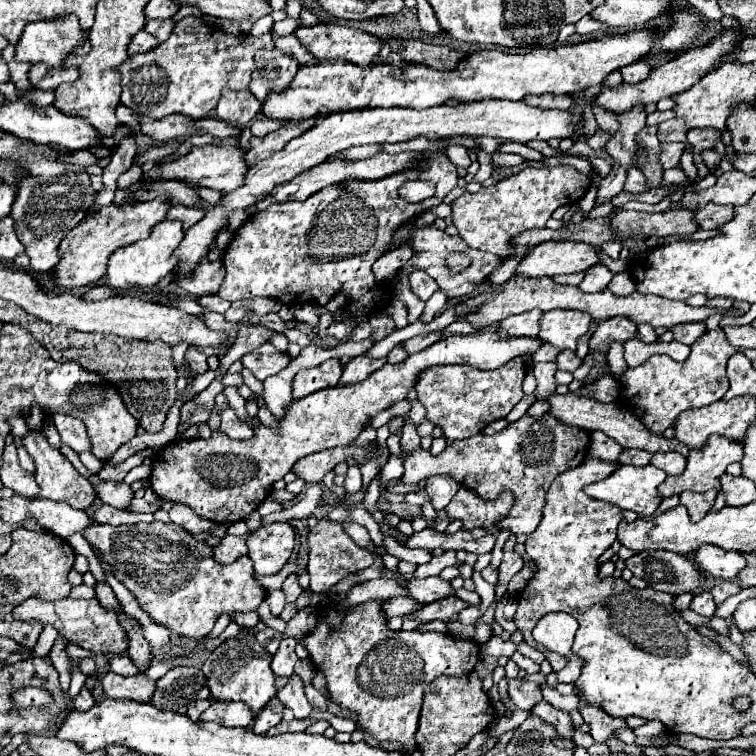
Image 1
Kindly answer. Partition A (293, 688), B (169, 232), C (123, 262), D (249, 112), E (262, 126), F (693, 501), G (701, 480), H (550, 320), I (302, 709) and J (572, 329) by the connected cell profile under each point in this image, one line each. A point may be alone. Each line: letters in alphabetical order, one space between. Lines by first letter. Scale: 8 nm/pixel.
A I
B C
D
E
F
G
H J

